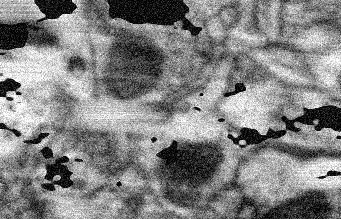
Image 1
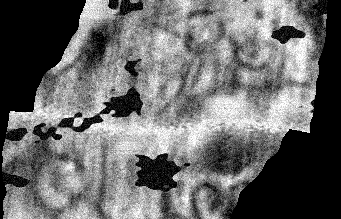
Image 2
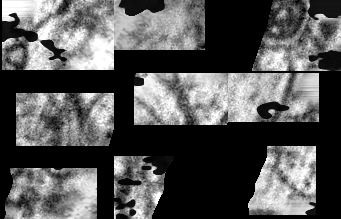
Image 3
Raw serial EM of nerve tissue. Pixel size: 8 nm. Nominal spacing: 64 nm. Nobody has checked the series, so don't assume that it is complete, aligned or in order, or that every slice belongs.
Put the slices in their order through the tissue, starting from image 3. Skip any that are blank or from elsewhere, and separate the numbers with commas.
3, 2, 1

